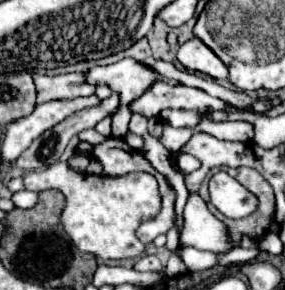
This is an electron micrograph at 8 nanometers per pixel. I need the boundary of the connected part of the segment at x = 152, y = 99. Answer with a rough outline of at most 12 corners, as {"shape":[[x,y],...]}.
{"shape":[[165,80],[131,104],[147,118],[161,110],[253,112]]}

